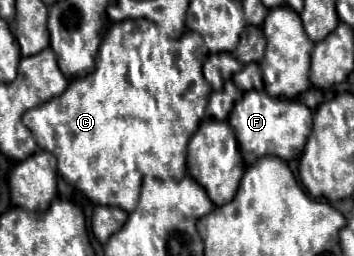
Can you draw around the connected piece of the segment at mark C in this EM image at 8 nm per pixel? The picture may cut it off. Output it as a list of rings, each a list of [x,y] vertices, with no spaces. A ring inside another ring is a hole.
[[[125,19],[125,21],[113,23],[109,27],[109,31],[105,33],[101,45],[99,45],[99,53],[97,53],[97,59],[95,59],[95,69],[91,73],[87,73],[85,77],[73,79],[63,95],[53,97],[49,101],[45,101],[45,103],[29,109],[23,115],[23,123],[35,135],[37,145],[43,151],[49,151],[49,153],[55,155],[55,159],[57,159],[57,171],[59,171],[59,175],[69,185],[73,185],[75,189],[83,191],[97,205],[119,205],[121,209],[125,209],[127,213],[131,213],[131,209],[135,209],[135,205],[137,205],[141,179],[145,175],[159,177],[161,181],[171,181],[171,179],[179,179],[179,177],[187,175],[187,145],[189,145],[189,139],[193,137],[193,133],[199,127],[199,121],[201,121],[201,117],[205,113],[207,93],[211,93],[211,87],[207,85],[207,81],[203,77],[203,71],[201,71],[203,61],[205,61],[203,39],[195,31],[187,31],[179,39],[161,39],[161,35],[157,33],[157,25],[153,21],[147,21],[147,19]]]

